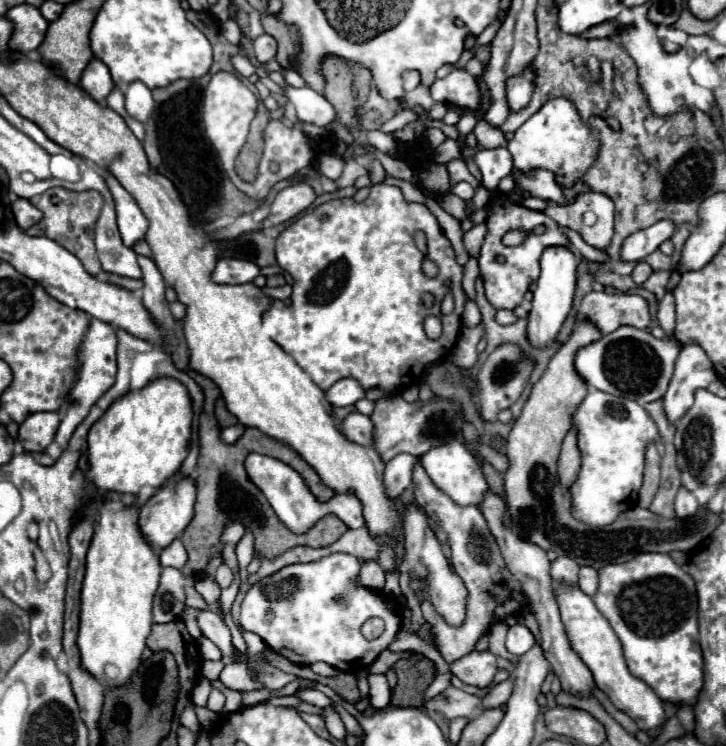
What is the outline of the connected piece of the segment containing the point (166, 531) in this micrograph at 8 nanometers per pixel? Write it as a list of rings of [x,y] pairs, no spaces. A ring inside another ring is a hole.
[[[176,472],[162,488],[156,490],[156,494],[140,508],[138,526],[142,530],[144,540],[156,550],[164,550],[172,544],[172,540],[188,526],[194,514],[194,502],[196,502],[196,488],[192,478],[182,478],[180,472]]]

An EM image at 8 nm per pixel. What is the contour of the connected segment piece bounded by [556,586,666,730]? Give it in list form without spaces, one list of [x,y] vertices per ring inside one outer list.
[[[560,586],[556,592],[556,598],[558,598],[566,638],[570,642],[572,650],[576,650],[576,654],[580,656],[580,660],[592,670],[596,686],[610,698],[610,702],[618,710],[628,714],[638,724],[640,730],[658,728],[666,720],[664,702],[656,696],[656,692],[644,680],[630,674],[626,660],[624,660],[620,640],[616,638],[612,626],[608,626],[608,620],[596,610],[594,600],[590,596],[586,596],[578,586],[574,586],[574,588]]]

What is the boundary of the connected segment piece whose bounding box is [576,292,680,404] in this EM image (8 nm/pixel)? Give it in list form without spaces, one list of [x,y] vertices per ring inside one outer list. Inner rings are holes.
[[[666,292],[658,306],[658,320],[664,332],[668,334],[666,340],[654,338],[648,330],[638,330],[632,326],[620,326],[612,334],[602,336],[600,340],[592,342],[590,346],[584,346],[576,354],[576,370],[584,378],[588,386],[594,386],[598,390],[604,390],[614,396],[630,398],[634,402],[646,404],[660,400],[666,390],[668,382],[672,380],[674,362],[680,354],[678,342],[674,340],[674,296],[672,292]]]

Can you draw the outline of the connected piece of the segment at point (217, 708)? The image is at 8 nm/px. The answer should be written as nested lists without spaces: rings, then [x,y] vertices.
[[[212,688],[210,696],[208,696],[208,704],[206,704],[206,708],[208,708],[208,710],[212,710],[212,712],[222,712],[224,702],[226,702],[226,696],[222,694],[222,690]]]

